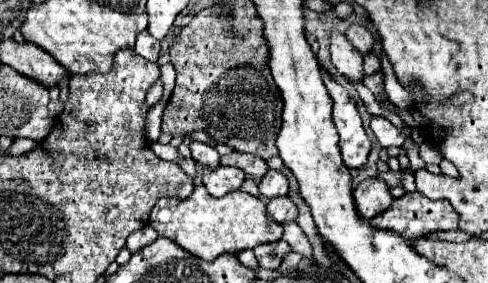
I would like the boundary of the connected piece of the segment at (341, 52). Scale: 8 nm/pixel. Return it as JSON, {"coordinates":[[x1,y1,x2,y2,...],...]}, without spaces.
{"coordinates":[[332,33,330,53,332,53,332,65,338,69,340,75,344,75,350,81,362,81,364,79,362,55,354,49,354,45,346,39,346,35]]}

